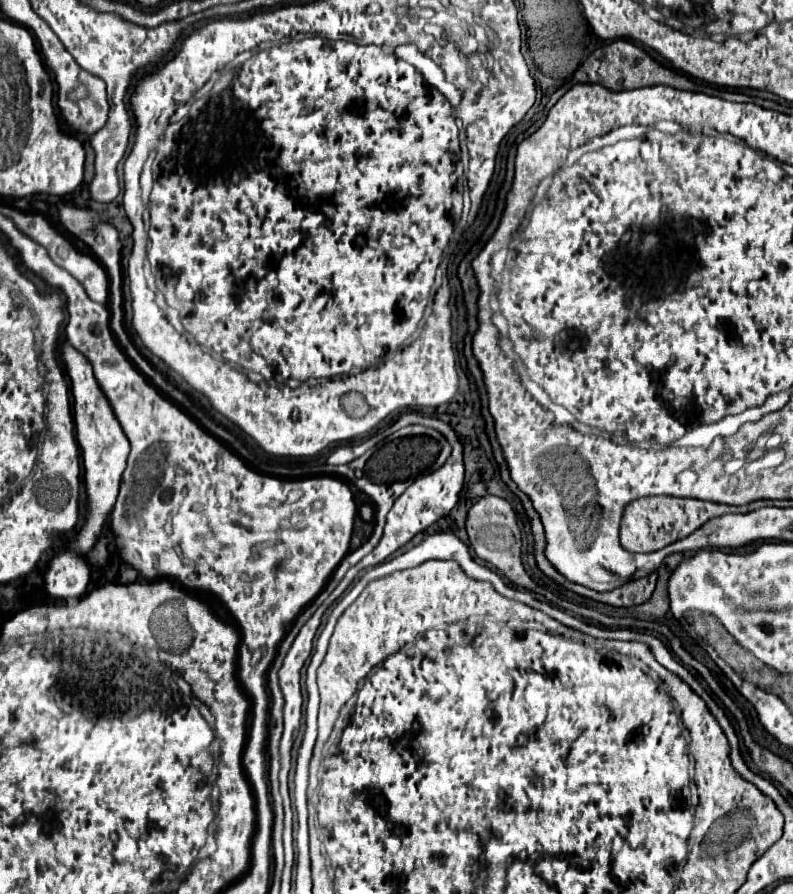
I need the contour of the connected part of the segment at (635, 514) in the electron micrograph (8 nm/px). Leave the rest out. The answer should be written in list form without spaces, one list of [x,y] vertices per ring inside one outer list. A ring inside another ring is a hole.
[[[641,497],[637,501],[631,501],[625,505],[623,517],[621,517],[621,529],[619,529],[619,543],[623,549],[631,553],[649,553],[663,549],[677,539],[683,539],[691,535],[695,529],[699,529],[703,523],[707,523],[711,517],[719,517],[725,513],[749,513],[753,509],[759,509],[763,505],[769,505],[771,501],[755,501],[751,505],[743,507],[733,507],[733,505],[723,505],[723,503],[711,503],[711,501],[701,501],[701,499],[679,499],[679,497]]]

